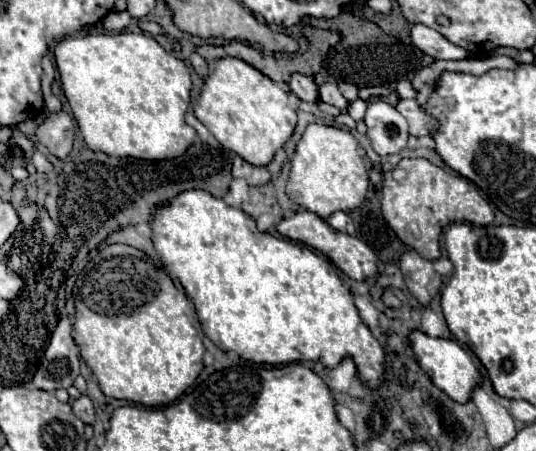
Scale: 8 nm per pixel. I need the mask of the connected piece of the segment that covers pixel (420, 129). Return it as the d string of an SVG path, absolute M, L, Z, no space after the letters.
M401 99L397 111L407 119L409 133L415 137L427 135L427 127L429 127L429 135L433 135L435 129L439 129L439 121L435 121L435 117L425 113L425 109L415 99Z

